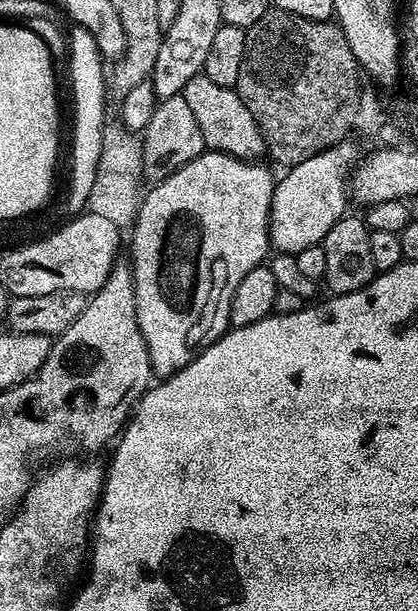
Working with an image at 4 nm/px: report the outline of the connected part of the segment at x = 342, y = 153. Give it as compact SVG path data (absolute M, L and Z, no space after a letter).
M343 141L330 147L327 151L316 153L316 157L308 157L308 161L300 161L300 165L289 168L286 175L277 180L272 193L272 205L270 206L270 246L275 252L284 255L298 255L300 249L317 247L323 237L332 229L332 225L347 214L348 207L348 183L344 178L349 176L360 152L350 144Z

